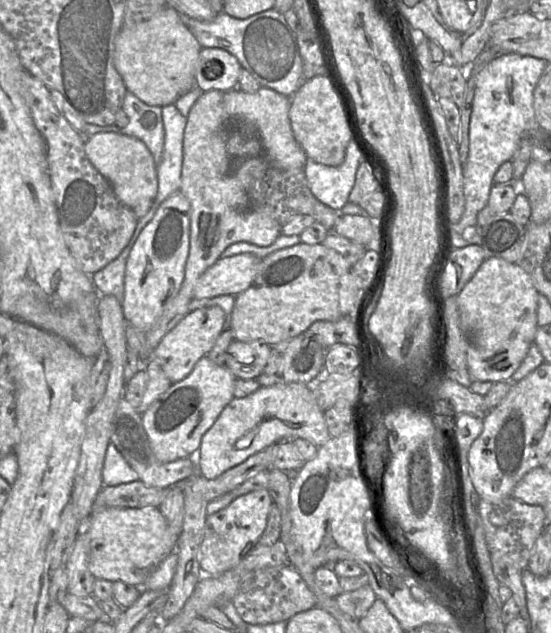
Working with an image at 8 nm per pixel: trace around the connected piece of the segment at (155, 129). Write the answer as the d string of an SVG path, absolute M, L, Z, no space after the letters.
M127 91L122 109L129 118L126 127L87 124L83 135L88 138L101 132L111 132L135 137L147 146L157 167L164 147L162 107L147 105L132 92Z

